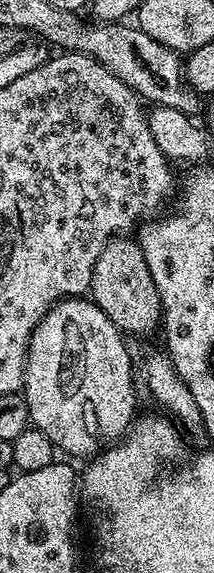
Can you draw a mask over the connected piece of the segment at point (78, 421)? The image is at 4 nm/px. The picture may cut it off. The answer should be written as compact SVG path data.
M86 297L61 299L30 334L21 394L28 405L31 424L38 427L59 452L93 457L117 443L130 430L136 418L134 367L130 364L130 351L125 341L117 325Z

